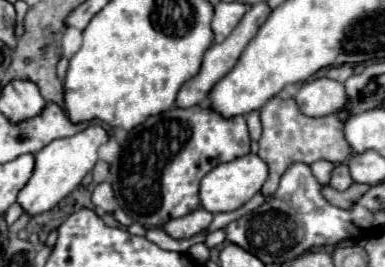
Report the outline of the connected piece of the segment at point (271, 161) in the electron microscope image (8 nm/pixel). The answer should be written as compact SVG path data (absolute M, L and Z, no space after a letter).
M274 96L260 108L260 116L262 116L264 132L258 142L260 144L258 156L270 168L270 176L268 176L266 184L262 186L264 196L272 196L276 192L278 180L290 164L294 164L294 162L312 164L316 160L330 160L330 162L338 164L338 162L344 162L352 152L352 148L348 146L348 142L344 138L344 132L342 132L344 124L338 120L338 114L330 114L330 116L322 116L322 118L308 118L300 112L298 104L292 98L282 100L282 98Z

